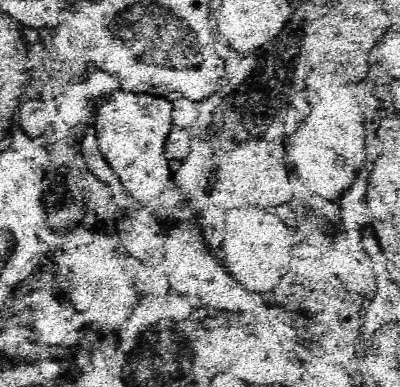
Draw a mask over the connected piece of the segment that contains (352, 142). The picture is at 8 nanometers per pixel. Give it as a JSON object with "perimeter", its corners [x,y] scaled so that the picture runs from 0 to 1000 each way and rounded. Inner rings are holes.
{"perimeter":[[[780,191],[765,217],[765,253],[780,284],[760,310],[760,326],[730,351],[725,408],[750,465],[760,465],[795,506],[845,512],[900,450],[915,403],[915,310],[865,222],[790,191]]]}

